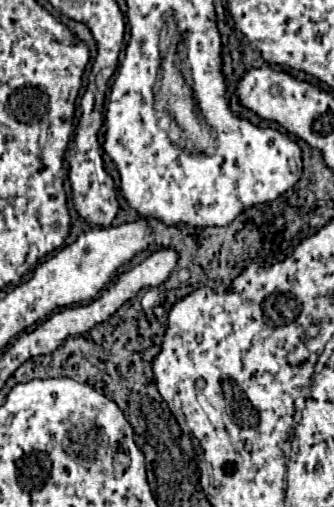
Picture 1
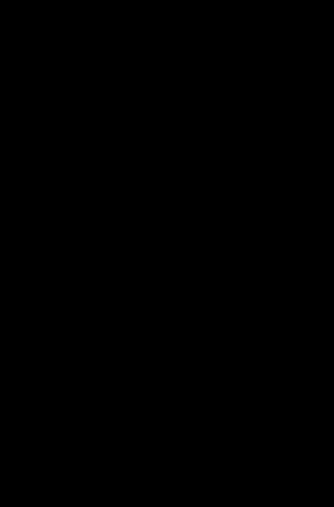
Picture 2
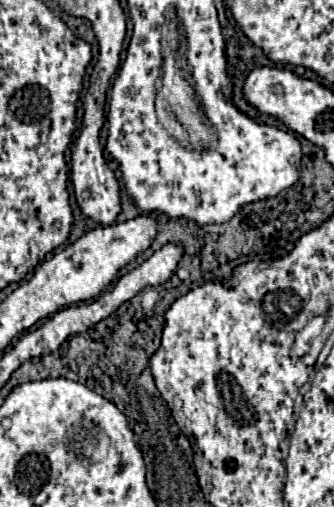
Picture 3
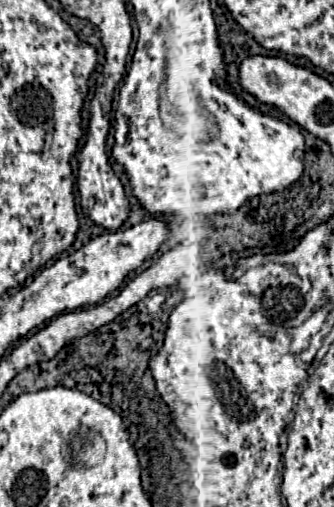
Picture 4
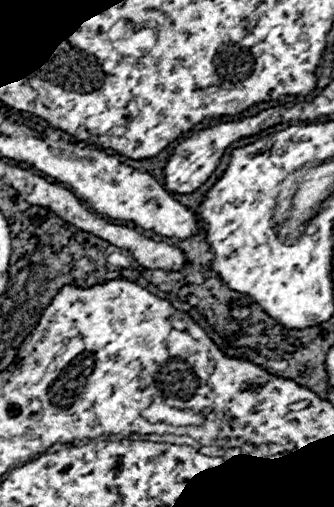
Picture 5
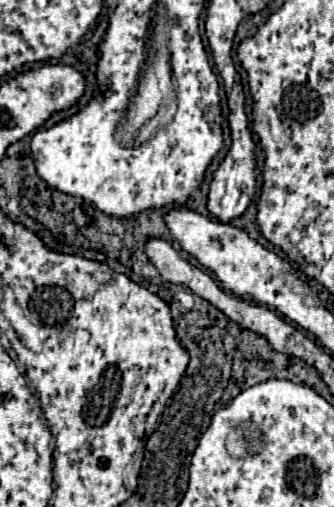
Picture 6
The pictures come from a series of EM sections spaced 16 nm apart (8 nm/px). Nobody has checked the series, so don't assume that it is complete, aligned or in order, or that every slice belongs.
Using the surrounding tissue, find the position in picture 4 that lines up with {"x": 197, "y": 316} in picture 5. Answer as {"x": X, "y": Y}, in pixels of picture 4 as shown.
{"x": 241, "y": 251}

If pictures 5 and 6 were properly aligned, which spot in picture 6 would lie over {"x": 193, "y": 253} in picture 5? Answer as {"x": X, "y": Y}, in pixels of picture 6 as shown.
{"x": 154, "y": 231}

